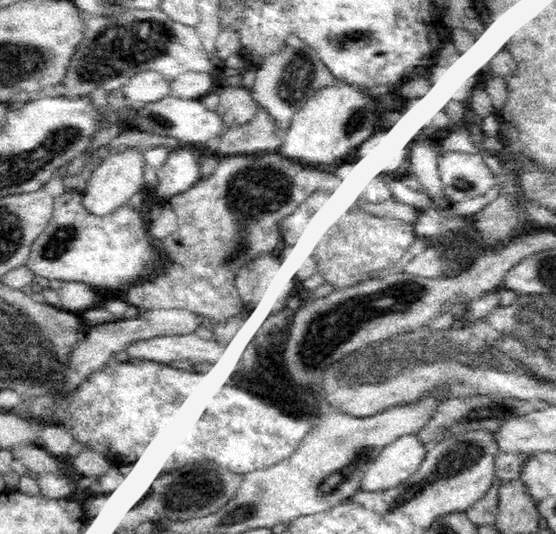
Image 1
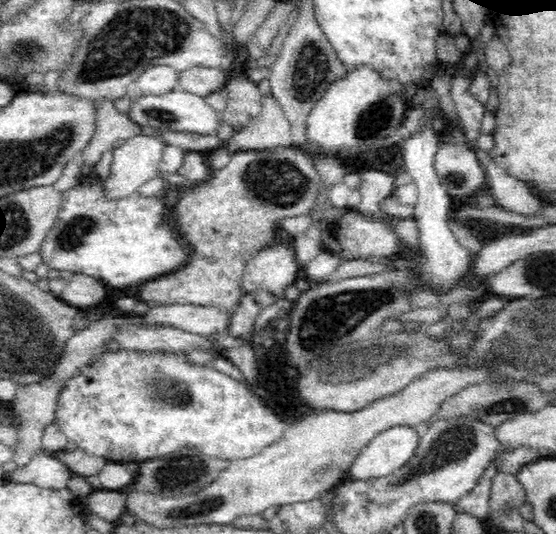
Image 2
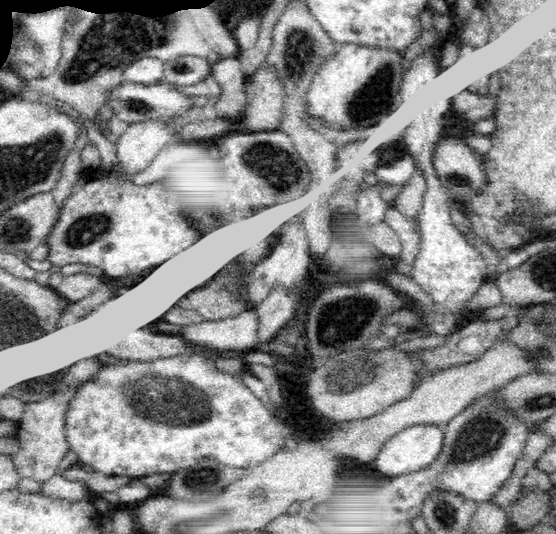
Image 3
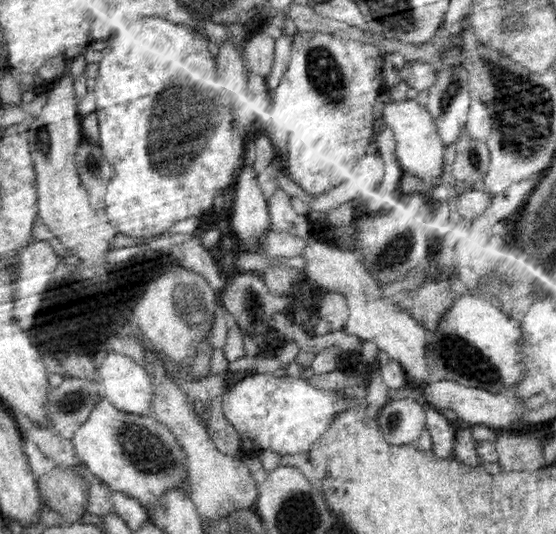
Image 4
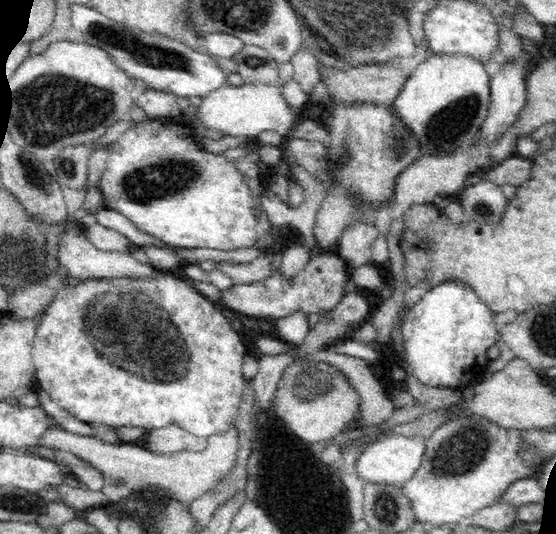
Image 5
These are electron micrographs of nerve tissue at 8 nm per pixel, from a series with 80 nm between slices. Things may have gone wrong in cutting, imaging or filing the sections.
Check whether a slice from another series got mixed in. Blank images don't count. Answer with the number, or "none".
none

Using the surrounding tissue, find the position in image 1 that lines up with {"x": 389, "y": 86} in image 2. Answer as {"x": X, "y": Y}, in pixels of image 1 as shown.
{"x": 376, "y": 76}

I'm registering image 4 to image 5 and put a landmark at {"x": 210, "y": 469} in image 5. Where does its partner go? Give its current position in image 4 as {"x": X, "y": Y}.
{"x": 80, "y": 223}

